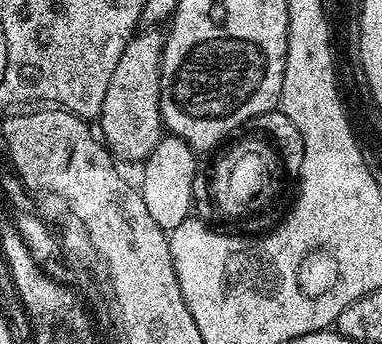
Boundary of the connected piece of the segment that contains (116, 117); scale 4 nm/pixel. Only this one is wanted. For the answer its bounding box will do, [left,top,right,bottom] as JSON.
[97,27,165,162]

